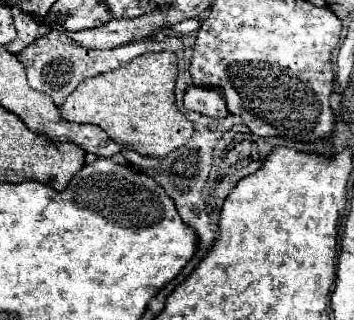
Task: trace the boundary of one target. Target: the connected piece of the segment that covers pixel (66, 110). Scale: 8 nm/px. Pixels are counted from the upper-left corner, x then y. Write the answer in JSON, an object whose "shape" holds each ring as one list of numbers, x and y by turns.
{"shape":[[172,51,138,55,126,67,84,79,60,107,60,115,72,123,96,123,118,145,130,147,142,157,166,157,190,141,194,125,174,105,176,55]]}

